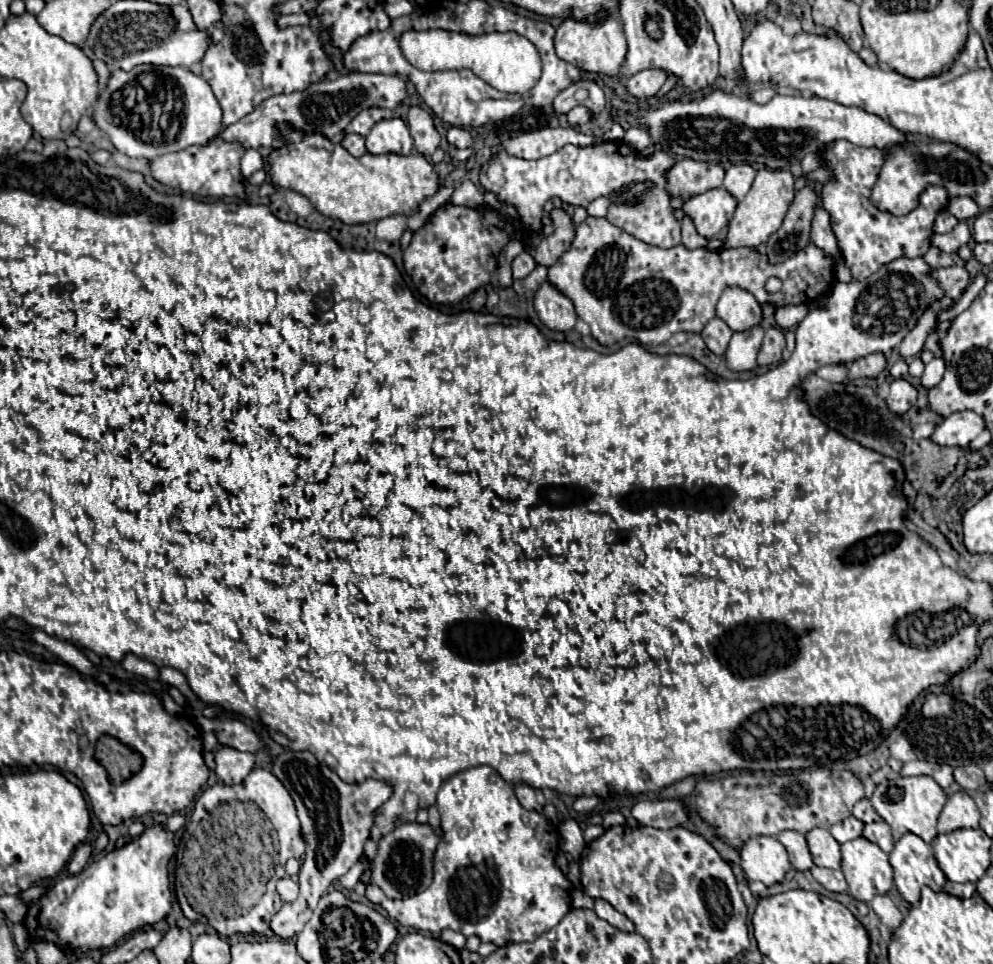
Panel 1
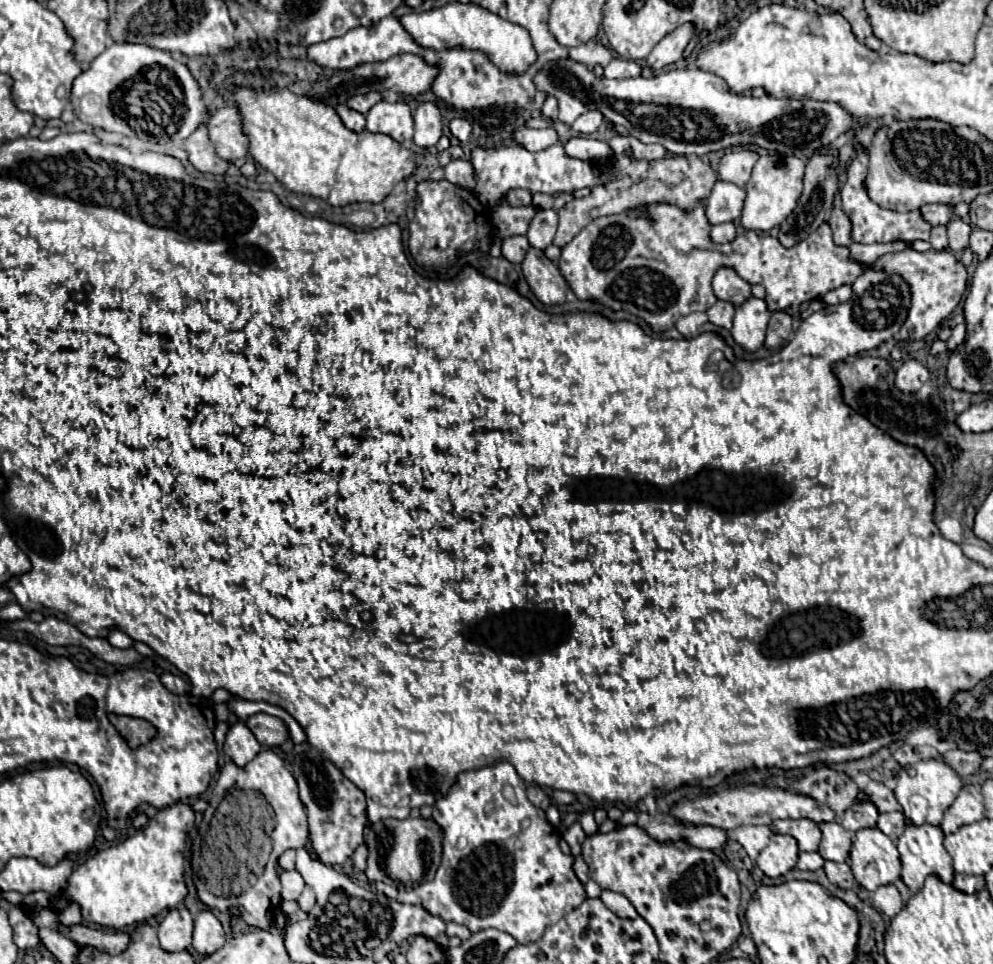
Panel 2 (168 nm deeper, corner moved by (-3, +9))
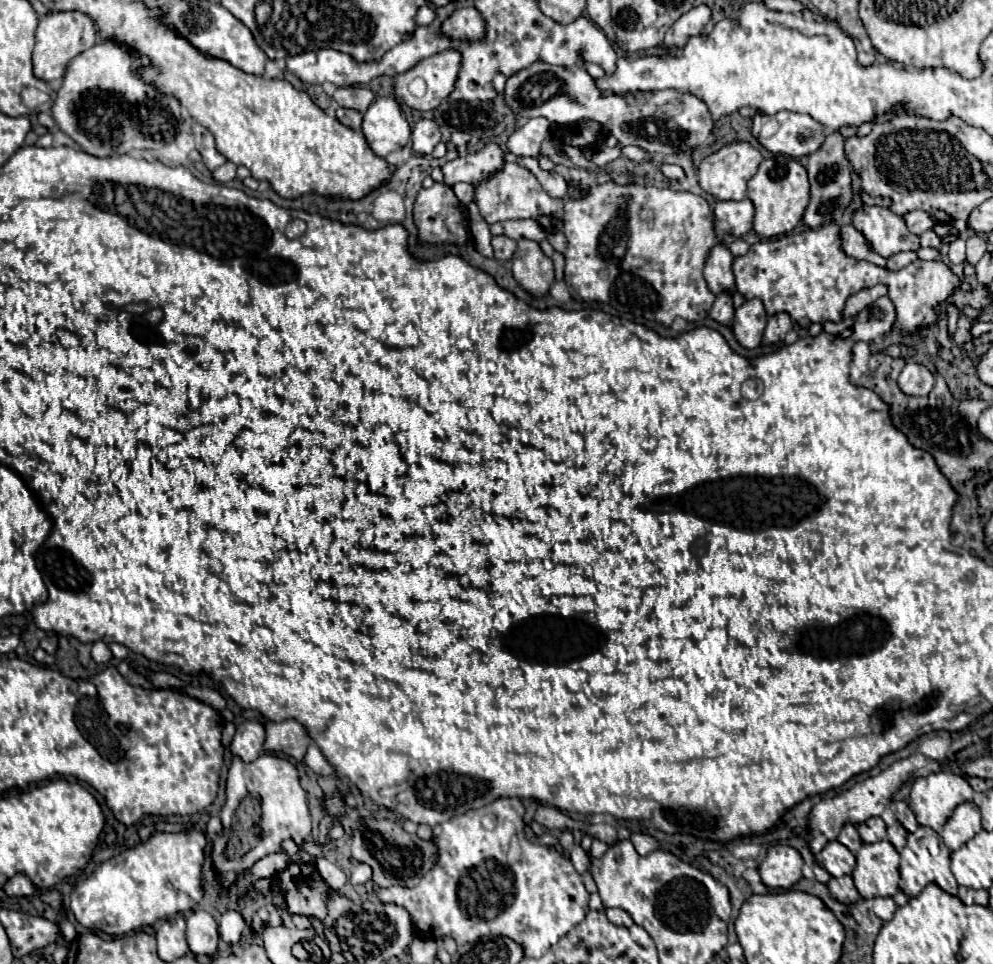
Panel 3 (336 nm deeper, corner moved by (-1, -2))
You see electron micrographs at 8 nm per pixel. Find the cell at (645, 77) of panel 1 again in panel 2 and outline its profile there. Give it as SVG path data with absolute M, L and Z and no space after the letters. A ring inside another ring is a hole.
M691 23L679 25L677 29L673 29L649 53L649 57L647 57L649 67L651 69L663 69L671 63L677 63L683 57L683 51L685 51L685 47L693 35L695 35L695 25L691 25Z

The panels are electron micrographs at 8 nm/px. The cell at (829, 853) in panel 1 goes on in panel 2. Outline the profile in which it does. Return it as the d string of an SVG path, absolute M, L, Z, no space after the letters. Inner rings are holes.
M821 823L821 833L823 839L819 845L819 855L835 863L847 861L851 849L851 833L837 823Z

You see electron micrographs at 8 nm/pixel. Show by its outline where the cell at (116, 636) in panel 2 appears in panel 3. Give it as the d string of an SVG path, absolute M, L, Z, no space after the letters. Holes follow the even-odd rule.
M95 642L93 650L91 650L91 656L93 656L93 660L97 664L105 664L105 662L109 662L113 658L113 654L111 654L111 650L109 650L109 646L105 642Z

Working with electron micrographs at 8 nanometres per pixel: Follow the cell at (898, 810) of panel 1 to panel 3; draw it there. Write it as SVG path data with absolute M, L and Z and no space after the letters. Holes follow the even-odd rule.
M933 772L929 776L915 778L907 804L919 826L929 826L935 832L941 832L953 810L971 798L973 790L963 776L953 772Z

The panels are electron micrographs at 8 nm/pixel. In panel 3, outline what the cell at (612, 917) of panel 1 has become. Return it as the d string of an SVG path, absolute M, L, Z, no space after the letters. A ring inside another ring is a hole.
M609 908L609 910L605 910L605 914L615 926L627 926L627 928L633 926L631 916L625 910L621 910L621 908Z

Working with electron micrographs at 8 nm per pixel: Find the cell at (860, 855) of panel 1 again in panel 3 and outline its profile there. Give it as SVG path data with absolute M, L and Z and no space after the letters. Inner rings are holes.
M875 842L875 844L863 844L859 852L855 854L857 866L853 870L853 882L855 888L863 898L877 898L877 896L895 896L899 892L899 854L893 848L891 842Z

